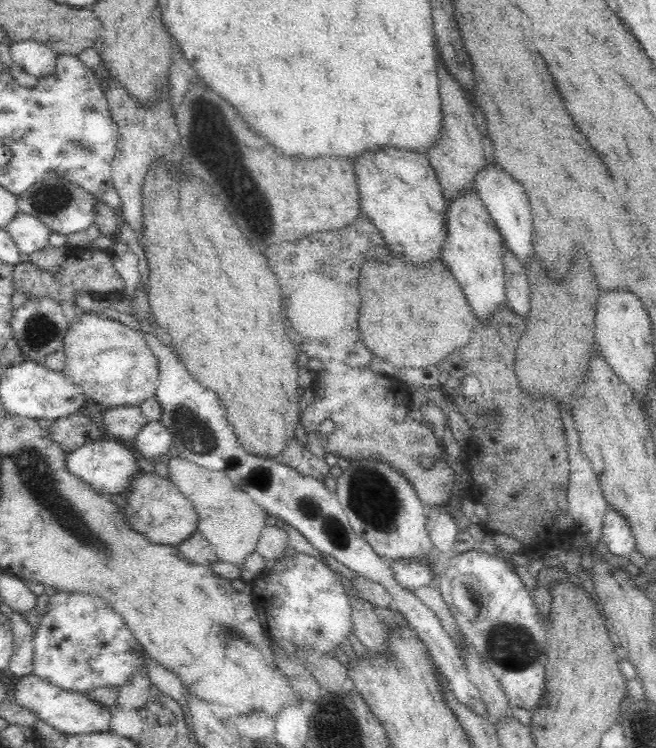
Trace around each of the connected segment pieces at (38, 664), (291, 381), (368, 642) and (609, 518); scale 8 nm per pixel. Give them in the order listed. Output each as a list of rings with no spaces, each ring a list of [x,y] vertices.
[[[56,591],[49,596],[47,611],[42,615],[34,636],[32,672],[54,686],[69,691],[86,693],[93,688],[110,686],[120,688],[134,673],[144,669],[143,647],[134,633],[117,612],[114,612],[103,598],[81,592]]]
[[[154,159],[151,167],[147,170],[142,183],[142,230],[143,239],[145,240],[145,256],[149,270],[147,292],[152,315],[156,324],[164,328],[174,342],[175,353],[178,359],[184,364],[189,374],[194,376],[196,382],[200,382],[207,390],[214,390],[218,394],[218,398],[226,407],[226,415],[230,424],[234,428],[238,443],[250,453],[254,453],[260,457],[274,459],[279,461],[282,449],[285,444],[292,438],[296,437],[294,431],[297,421],[301,417],[299,411],[300,400],[298,389],[298,371],[299,367],[296,363],[298,350],[292,346],[294,342],[289,336],[286,336],[285,323],[282,320],[282,294],[280,294],[280,286],[276,282],[274,272],[270,270],[268,258],[262,254],[262,250],[254,250],[250,246],[250,242],[242,236],[240,228],[236,226],[236,222],[232,220],[230,212],[226,212],[224,203],[214,195],[212,187],[204,183],[202,179],[196,178],[196,175],[190,172],[184,162],[177,166],[177,169],[170,169],[168,163],[164,163],[164,159]]]
[[[339,575],[339,579],[349,598],[353,634],[358,637],[368,651],[373,653],[383,651],[388,632],[384,623],[378,619],[374,605],[370,601],[364,601],[362,597],[352,595],[351,581],[346,576]]]
[[[608,506],[603,518],[601,540],[614,556],[628,556],[636,550],[630,523],[620,511]]]

